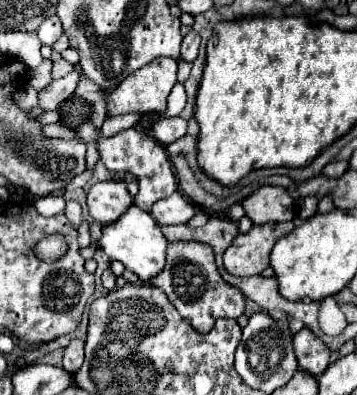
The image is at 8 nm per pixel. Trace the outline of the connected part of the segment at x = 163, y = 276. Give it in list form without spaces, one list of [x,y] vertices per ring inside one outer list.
[[[170,242],[166,250],[166,266],[152,276],[148,284],[158,286],[178,314],[202,334],[210,332],[218,318],[236,320],[246,310],[246,296],[220,276],[212,248],[202,242]]]

